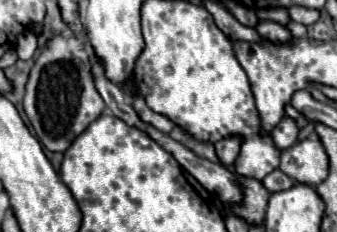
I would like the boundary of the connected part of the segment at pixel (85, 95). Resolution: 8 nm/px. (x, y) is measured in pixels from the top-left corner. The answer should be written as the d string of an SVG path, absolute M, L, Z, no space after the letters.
M74 33L64 39L56 35L34 61L24 95L24 113L30 119L38 141L52 153L64 153L84 129L104 111L104 101L90 75L90 55L84 41Z

